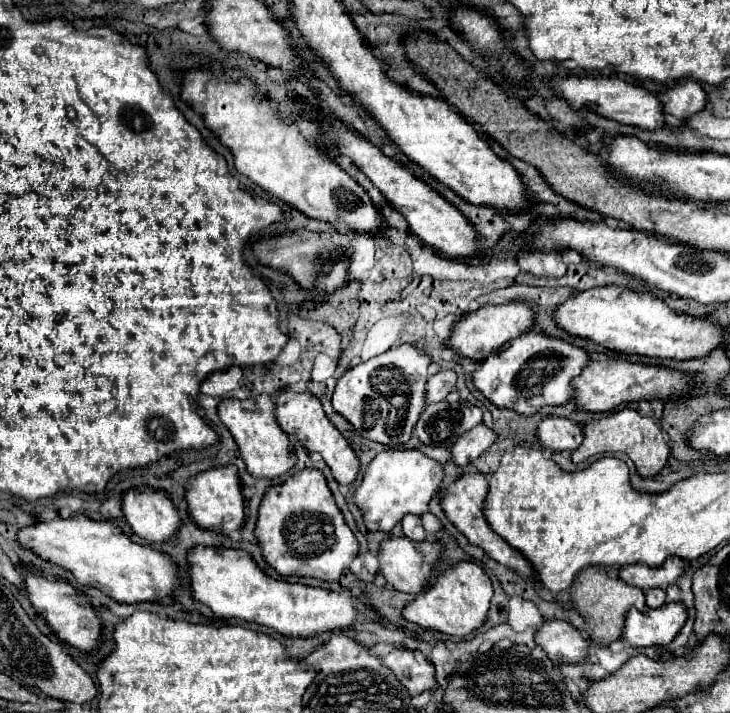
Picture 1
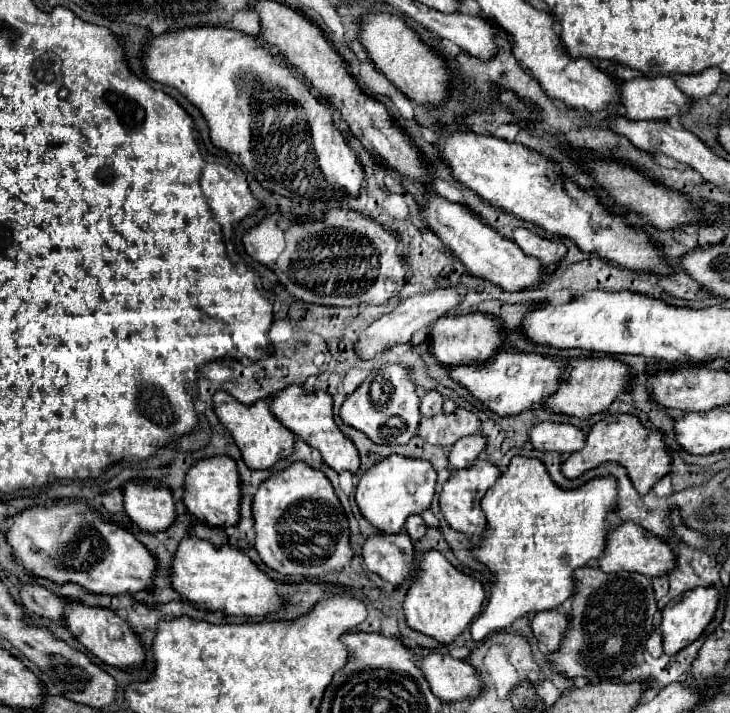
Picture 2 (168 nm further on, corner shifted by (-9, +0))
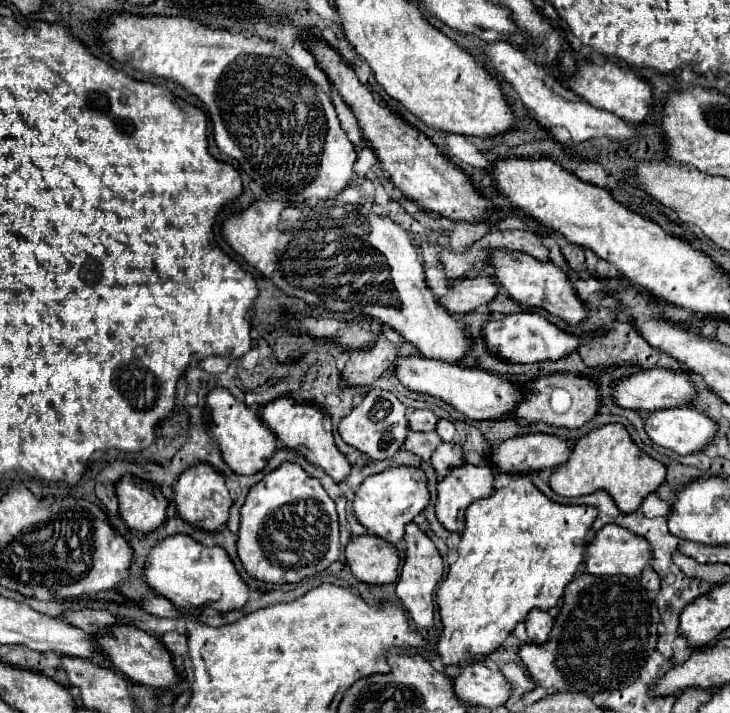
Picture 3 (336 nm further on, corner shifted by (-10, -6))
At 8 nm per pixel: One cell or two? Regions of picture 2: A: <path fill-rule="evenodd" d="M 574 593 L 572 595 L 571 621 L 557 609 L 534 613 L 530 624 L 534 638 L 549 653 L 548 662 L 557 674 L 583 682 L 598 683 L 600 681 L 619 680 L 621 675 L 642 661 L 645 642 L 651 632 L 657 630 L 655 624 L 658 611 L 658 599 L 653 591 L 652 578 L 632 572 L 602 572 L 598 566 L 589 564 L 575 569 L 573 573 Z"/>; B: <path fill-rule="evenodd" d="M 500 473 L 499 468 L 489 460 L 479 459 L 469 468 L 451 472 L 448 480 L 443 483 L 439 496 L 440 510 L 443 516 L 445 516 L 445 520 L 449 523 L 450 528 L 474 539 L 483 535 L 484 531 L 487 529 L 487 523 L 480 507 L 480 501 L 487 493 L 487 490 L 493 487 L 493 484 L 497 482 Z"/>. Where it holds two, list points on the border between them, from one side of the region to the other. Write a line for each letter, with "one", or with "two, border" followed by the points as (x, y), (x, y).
A: two, border (568, 622), (562, 633), (560, 643), (549, 653)
B: one

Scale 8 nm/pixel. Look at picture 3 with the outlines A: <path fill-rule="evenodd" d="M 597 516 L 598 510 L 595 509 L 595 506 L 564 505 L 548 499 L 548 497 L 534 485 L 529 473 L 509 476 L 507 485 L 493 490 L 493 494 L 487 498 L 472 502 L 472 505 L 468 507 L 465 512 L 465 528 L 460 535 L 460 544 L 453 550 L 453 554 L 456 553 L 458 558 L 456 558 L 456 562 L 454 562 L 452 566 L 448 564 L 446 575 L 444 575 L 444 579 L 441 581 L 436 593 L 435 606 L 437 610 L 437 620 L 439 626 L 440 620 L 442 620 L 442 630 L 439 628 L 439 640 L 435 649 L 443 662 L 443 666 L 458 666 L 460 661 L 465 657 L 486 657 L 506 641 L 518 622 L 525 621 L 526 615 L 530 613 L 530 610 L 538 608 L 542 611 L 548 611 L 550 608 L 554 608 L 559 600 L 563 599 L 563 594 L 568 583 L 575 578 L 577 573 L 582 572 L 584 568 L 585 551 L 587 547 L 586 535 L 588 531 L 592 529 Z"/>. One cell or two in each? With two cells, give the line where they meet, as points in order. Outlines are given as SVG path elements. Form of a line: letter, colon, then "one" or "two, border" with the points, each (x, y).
A: one

